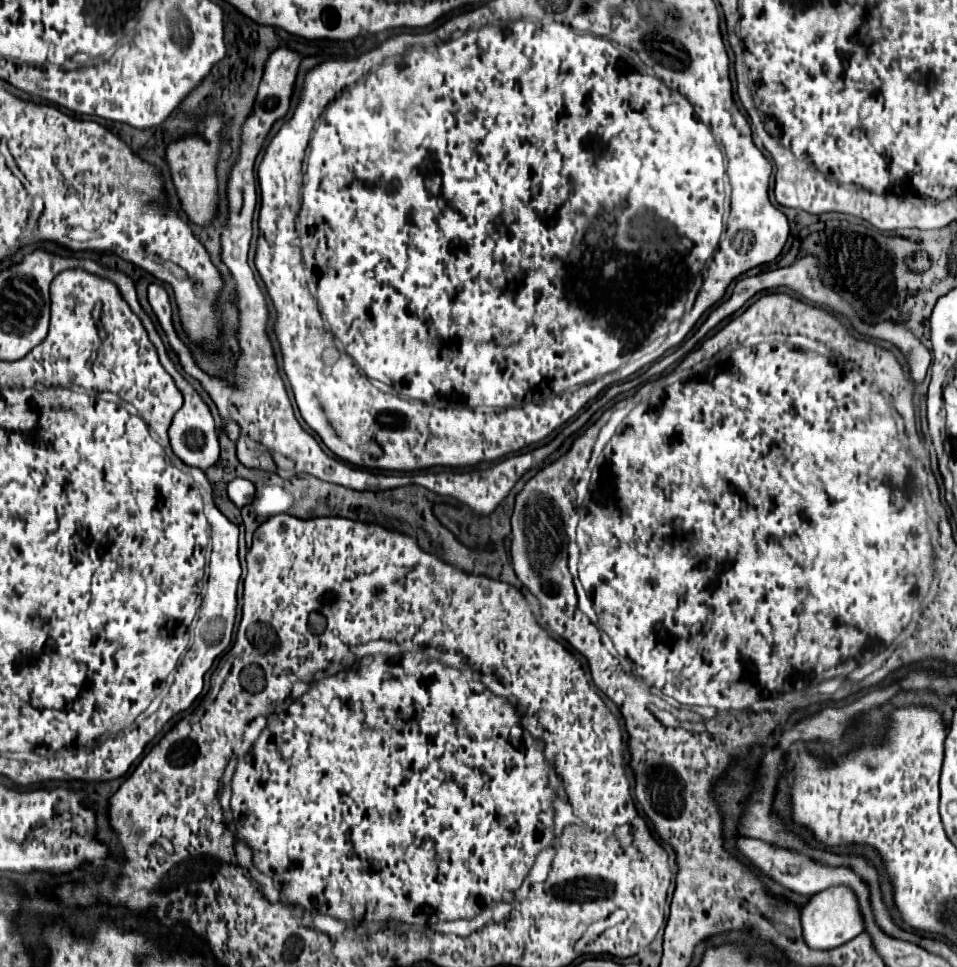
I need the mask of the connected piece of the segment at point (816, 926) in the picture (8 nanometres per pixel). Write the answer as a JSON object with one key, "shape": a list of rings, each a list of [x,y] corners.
{"shape":[[[836,886],[830,890],[824,890],[808,900],[808,904],[802,906],[800,910],[800,922],[802,922],[802,936],[804,942],[812,950],[832,950],[836,946],[842,946],[862,934],[862,916],[858,912],[858,902],[852,894],[850,888],[846,886]]]}

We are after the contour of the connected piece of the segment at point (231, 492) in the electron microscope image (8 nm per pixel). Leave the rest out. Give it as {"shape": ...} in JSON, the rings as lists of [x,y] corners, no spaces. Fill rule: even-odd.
{"shape":[[[234,478],[234,480],[228,484],[226,492],[228,492],[228,498],[230,498],[238,508],[242,508],[242,506],[246,506],[246,504],[250,504],[250,502],[254,500],[256,488],[254,488],[252,482],[248,482],[248,480],[244,480],[244,478]]]}

